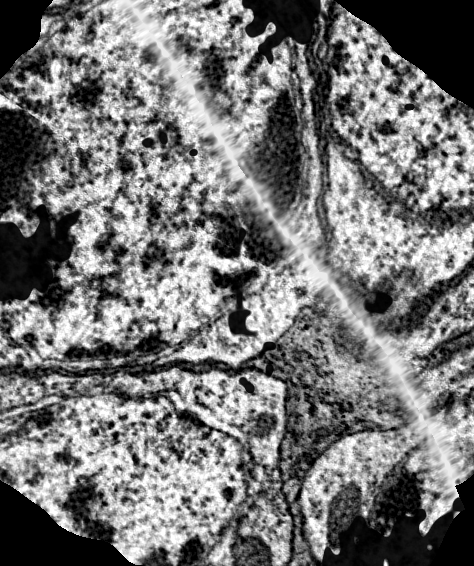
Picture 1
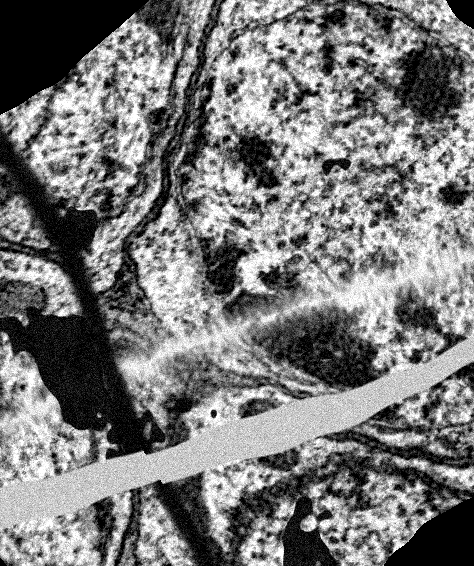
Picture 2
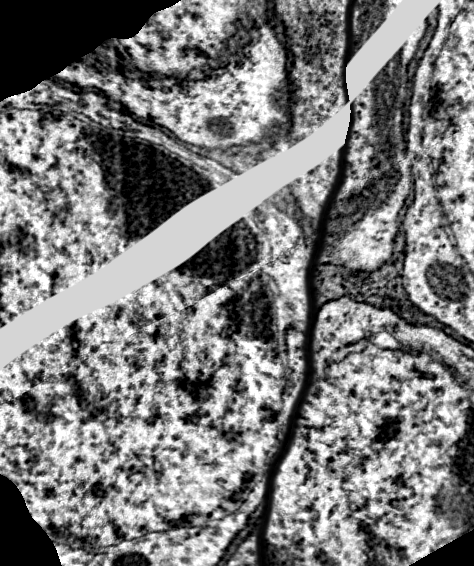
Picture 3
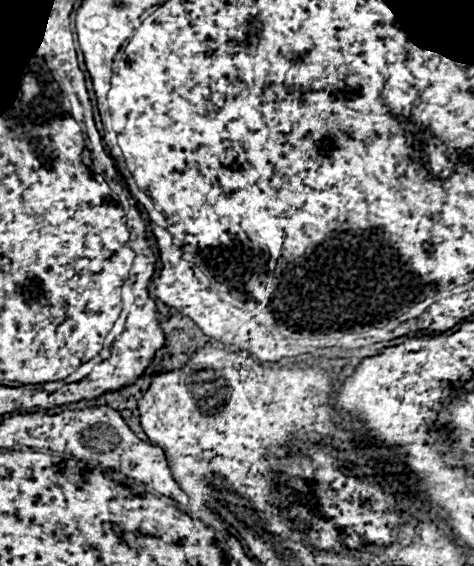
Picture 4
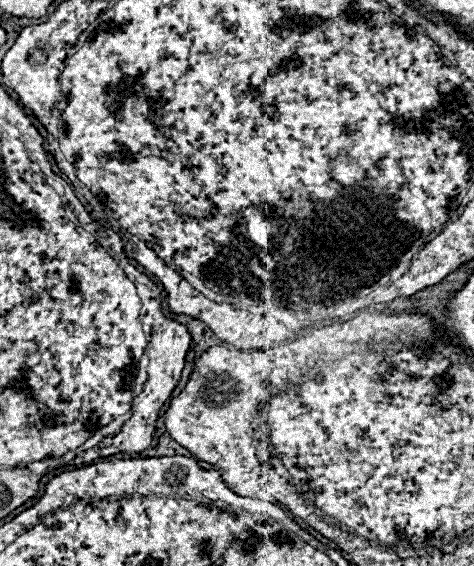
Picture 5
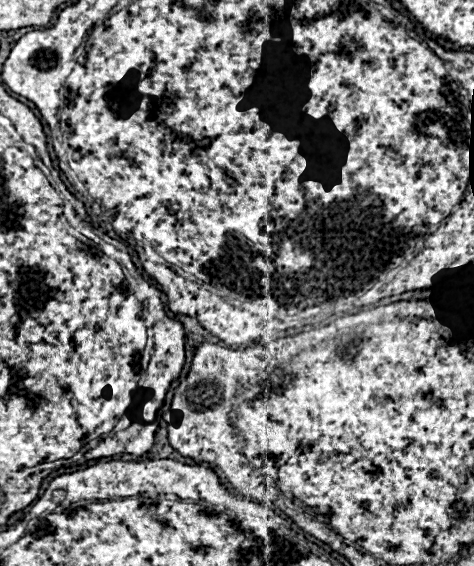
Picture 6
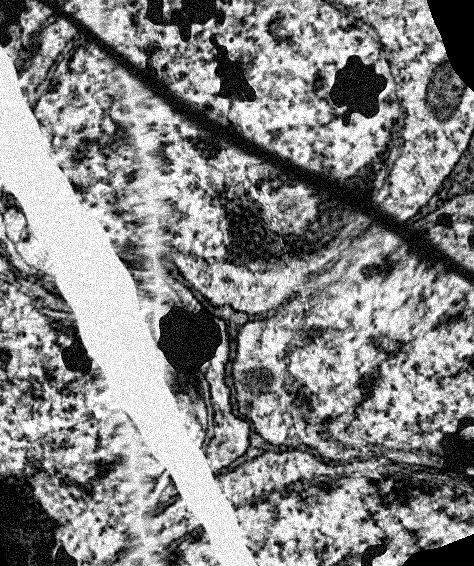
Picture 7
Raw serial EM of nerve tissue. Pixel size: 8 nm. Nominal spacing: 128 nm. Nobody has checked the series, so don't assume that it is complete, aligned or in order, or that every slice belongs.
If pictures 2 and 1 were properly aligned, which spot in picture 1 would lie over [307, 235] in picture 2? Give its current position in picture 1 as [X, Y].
[173, 218]

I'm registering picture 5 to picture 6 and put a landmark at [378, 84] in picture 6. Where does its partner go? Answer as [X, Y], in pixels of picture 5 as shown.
[378, 84]

